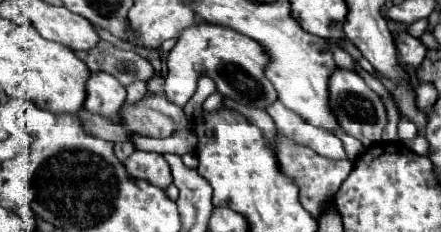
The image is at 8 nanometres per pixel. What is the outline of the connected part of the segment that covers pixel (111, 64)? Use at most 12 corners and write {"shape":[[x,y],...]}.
{"shape":[[108,41],[76,53],[90,71],[106,71],[124,87],[150,79],[152,65]]}

